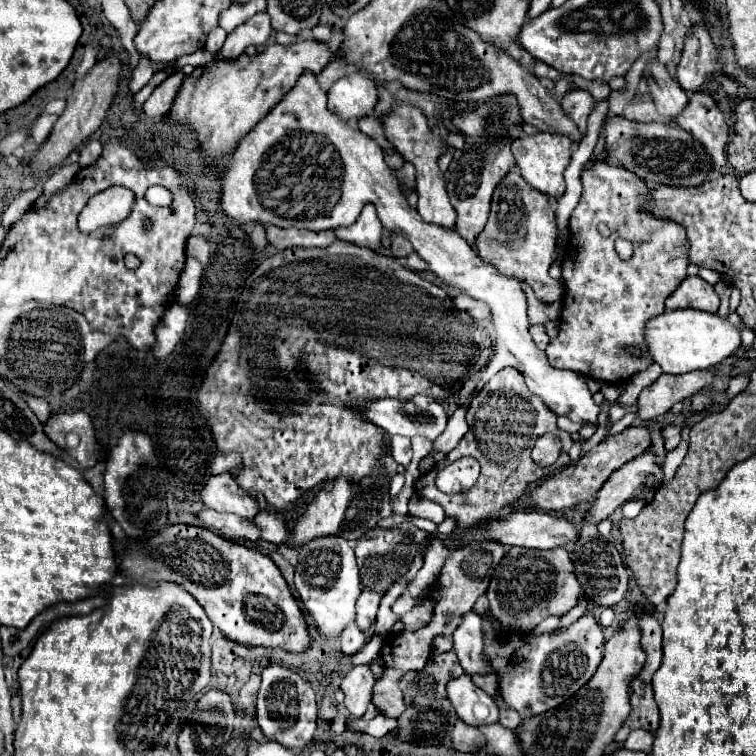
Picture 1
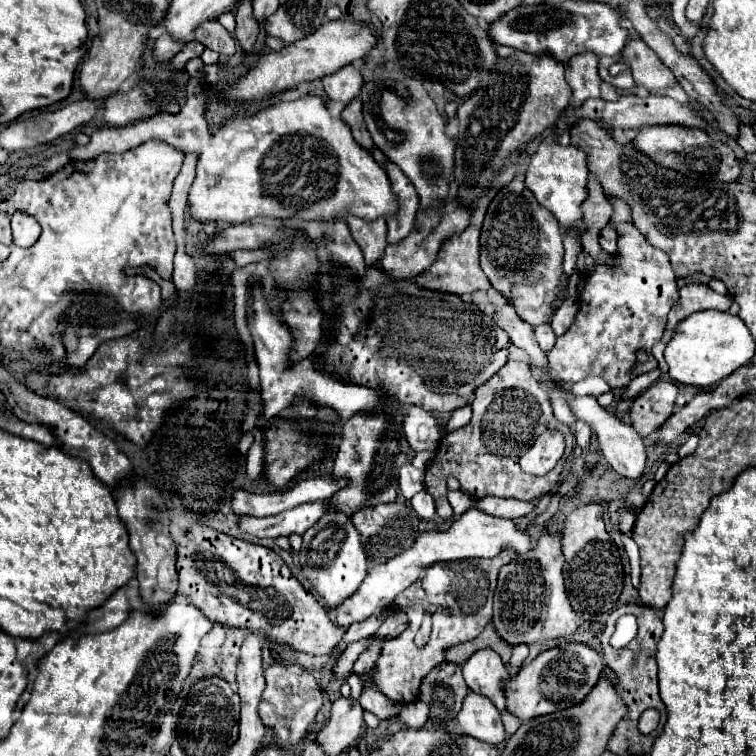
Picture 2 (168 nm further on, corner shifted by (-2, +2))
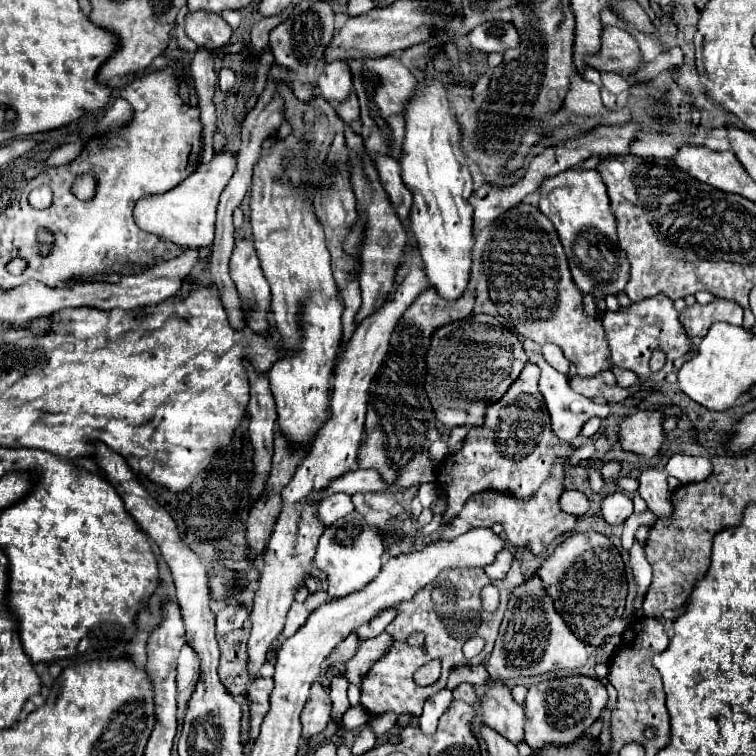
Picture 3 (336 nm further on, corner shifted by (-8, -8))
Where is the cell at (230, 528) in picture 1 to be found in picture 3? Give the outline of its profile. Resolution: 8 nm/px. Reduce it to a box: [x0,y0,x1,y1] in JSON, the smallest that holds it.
[317,494,353,526]

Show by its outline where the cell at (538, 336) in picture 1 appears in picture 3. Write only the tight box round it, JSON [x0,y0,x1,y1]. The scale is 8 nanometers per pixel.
[543,344,569,374]

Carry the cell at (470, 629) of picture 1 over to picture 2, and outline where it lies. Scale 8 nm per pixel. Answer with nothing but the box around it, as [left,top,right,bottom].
[463,648,509,712]

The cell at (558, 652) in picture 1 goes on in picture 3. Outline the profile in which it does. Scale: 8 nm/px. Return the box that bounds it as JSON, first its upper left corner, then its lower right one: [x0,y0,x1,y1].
[525,676,607,748]

